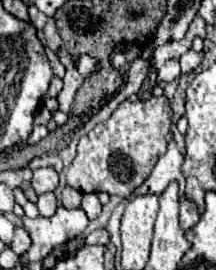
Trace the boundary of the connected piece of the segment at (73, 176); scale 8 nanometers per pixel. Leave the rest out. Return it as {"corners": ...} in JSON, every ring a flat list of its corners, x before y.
{"corners":[[167,96,135,102,125,100,107,122,97,124,83,142,79,142,77,158,67,170,67,184,79,192,107,192,109,196,129,198,133,190,145,182,145,176,149,176,157,158,165,154,171,116,173,110]]}

